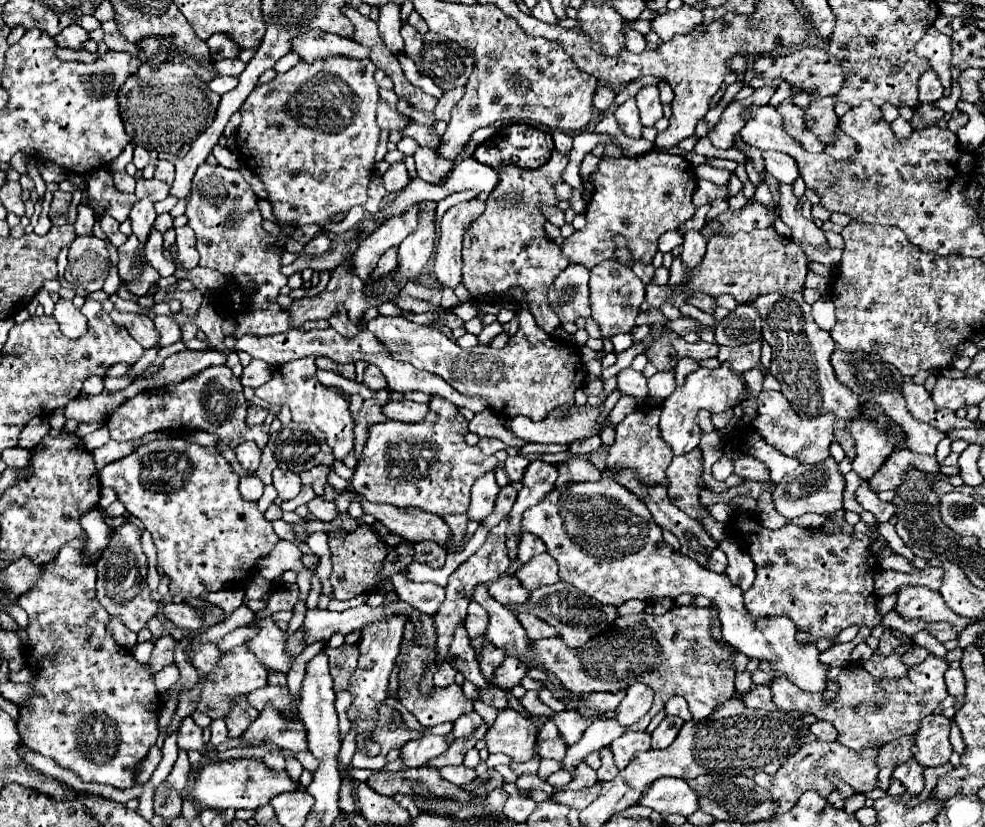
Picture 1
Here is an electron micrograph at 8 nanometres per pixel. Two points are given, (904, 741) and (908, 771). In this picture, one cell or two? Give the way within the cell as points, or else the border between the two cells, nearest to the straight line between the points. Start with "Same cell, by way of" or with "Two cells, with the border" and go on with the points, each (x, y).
Two cells, with the border (894, 779), (892, 773), (895, 771), (895, 768), (912, 757)

